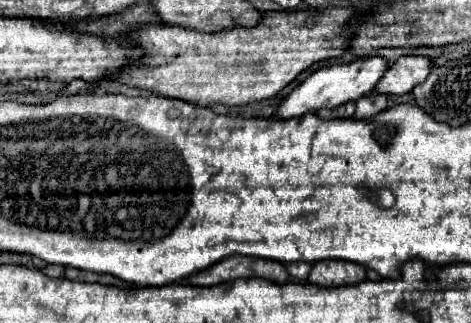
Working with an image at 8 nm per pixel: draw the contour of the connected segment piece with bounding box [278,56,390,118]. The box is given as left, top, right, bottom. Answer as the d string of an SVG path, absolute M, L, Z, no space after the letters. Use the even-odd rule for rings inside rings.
M372 56L372 58L360 58L350 64L332 64L324 66L316 72L312 72L296 90L290 92L290 96L278 106L278 118L294 118L302 116L306 112L314 112L320 108L336 108L346 102L356 102L358 98L370 94L380 78L386 74L390 68L390 62L382 56Z

